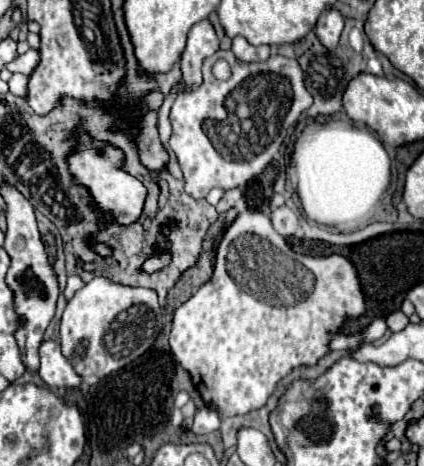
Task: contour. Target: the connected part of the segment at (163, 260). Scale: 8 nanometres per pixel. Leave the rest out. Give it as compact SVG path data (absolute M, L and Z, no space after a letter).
M164 252L160 258L150 258L150 260L146 260L144 270L146 270L146 272L154 272L154 270L158 270L158 268L166 266L168 262L170 262L170 254L168 254L168 252Z

